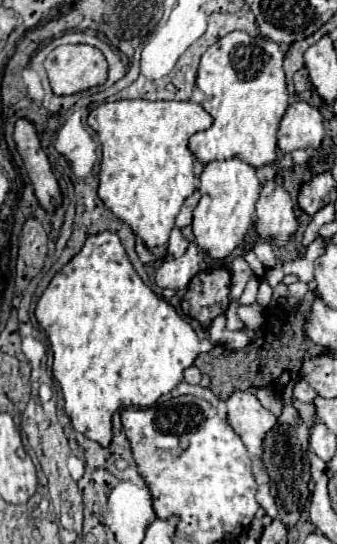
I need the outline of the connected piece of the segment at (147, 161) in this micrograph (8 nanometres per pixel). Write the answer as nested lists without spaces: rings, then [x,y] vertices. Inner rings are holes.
[[[114,101],[98,105],[88,115],[88,125],[98,133],[102,143],[102,163],[100,163],[100,185],[98,197],[104,205],[124,223],[130,225],[132,233],[142,237],[148,247],[164,245],[170,239],[176,215],[186,197],[196,191],[196,177],[192,173],[194,155],[188,149],[190,135],[204,131],[212,125],[212,115],[204,111],[202,105],[192,101]]]

